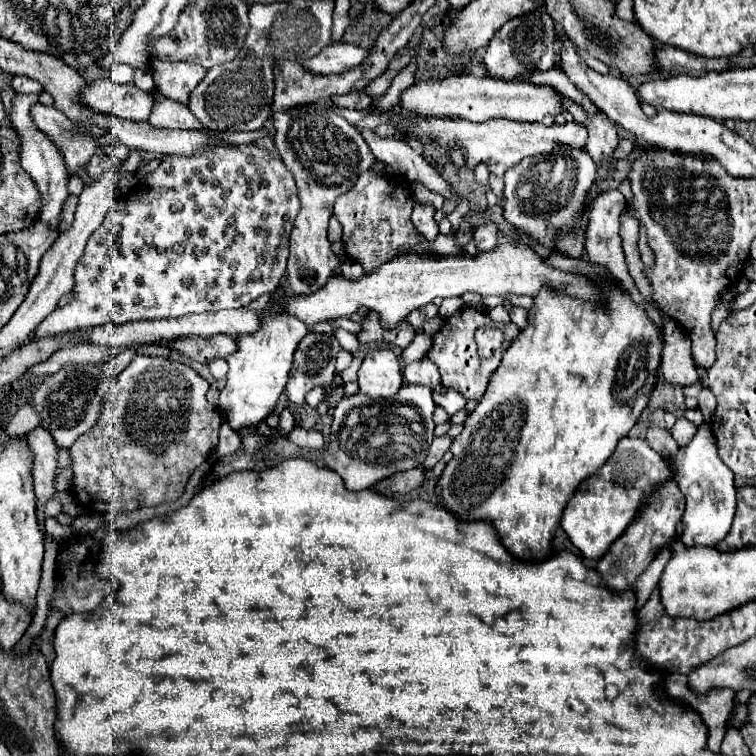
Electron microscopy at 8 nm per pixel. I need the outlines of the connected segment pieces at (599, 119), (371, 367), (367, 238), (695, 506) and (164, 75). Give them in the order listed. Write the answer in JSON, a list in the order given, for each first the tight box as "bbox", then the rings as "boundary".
[{"bbox":[585,110,619,162],"boundary":[[[601,110],[597,114],[587,114],[585,126],[589,130],[585,150],[593,156],[593,162],[605,162],[619,144],[617,126]]]},{"bbox":[357,348,403,398],"boundary":[[[373,348],[357,372],[359,392],[371,398],[393,398],[403,384],[399,358],[391,348]]]},{"bbox":[333,172,423,270],"boundary":[[[363,172],[355,188],[337,198],[333,210],[335,218],[343,226],[343,244],[347,254],[365,270],[373,270],[375,266],[381,266],[383,262],[397,256],[401,246],[423,242],[409,220],[415,204],[415,198],[403,184],[389,184],[389,180],[383,180],[371,172]]]},{"bbox":[673,424,735,546],"boundary":[[[701,424],[695,438],[679,448],[675,460],[673,460],[673,472],[675,482],[679,484],[687,508],[683,514],[683,536],[681,542],[685,546],[717,546],[729,532],[733,516],[735,516],[735,486],[733,486],[733,474],[723,466],[717,446],[713,442],[713,434],[709,424]]]},{"bbox":[149,58,207,104],"boundary":[[[157,58],[150,60],[149,69],[155,89],[163,96],[181,104],[189,102],[189,94],[207,74],[203,66],[195,66],[187,62],[159,62]]]}]

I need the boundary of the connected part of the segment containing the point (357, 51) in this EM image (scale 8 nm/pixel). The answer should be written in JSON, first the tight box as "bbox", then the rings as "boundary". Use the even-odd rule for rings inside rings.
{"bbox":[301,42,367,74],"boundary":[[[337,42],[325,46],[317,56],[303,60],[301,66],[313,74],[339,74],[351,66],[359,66],[363,58],[367,58],[367,48]]]}

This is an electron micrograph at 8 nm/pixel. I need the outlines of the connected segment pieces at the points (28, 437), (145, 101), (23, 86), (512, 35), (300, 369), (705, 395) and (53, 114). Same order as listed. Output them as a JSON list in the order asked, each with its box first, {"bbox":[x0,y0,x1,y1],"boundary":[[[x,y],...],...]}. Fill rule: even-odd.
[{"bbox":[25,426,57,502],"boundary":[[[37,426],[25,434],[25,442],[33,452],[33,488],[41,502],[51,500],[55,494],[55,470],[57,470],[57,446],[45,428]]]},{"bbox":[81,80,155,120],"boundary":[[[95,80],[81,92],[81,100],[95,112],[113,114],[125,120],[149,120],[155,94],[143,92],[135,84]]]},{"bbox":[11,74,43,94],"boundary":[[[19,74],[13,76],[11,88],[19,94],[41,94],[43,92],[43,86],[37,80],[33,80],[29,76],[19,76]]]},{"bbox":[483,10,557,80],"boundary":[[[535,10],[525,16],[509,20],[489,42],[483,62],[487,66],[487,72],[493,78],[501,80],[515,80],[517,76],[525,74],[529,76],[535,70],[549,70],[555,62],[551,62],[551,54],[557,50],[557,38],[555,38],[555,22],[545,10]]]},{"bbox":[287,332,341,404],"boundary":[[[309,332],[295,350],[295,362],[287,382],[287,398],[291,404],[305,404],[305,394],[315,388],[327,388],[333,382],[337,352],[341,350],[333,334]]]},{"bbox":[697,388,717,422],"boundary":[[[703,388],[703,390],[701,390],[701,394],[697,396],[697,400],[699,400],[699,410],[703,412],[705,422],[709,422],[709,420],[711,420],[711,416],[715,414],[715,406],[717,406],[713,392],[711,392],[709,388]]]},{"bbox":[31,104,99,176],"boundary":[[[35,104],[31,108],[31,116],[33,116],[35,124],[61,150],[69,176],[83,170],[85,164],[95,154],[95,150],[99,148],[99,142],[95,138],[91,138],[89,134],[83,134],[81,130],[77,130],[77,126],[63,112],[55,110],[53,106]]]}]

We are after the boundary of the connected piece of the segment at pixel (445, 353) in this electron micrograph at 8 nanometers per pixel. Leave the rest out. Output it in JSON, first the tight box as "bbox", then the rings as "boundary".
{"bbox":[425,308,519,400],"boundary":[[[463,308],[463,310],[457,310],[451,318],[443,320],[443,326],[433,336],[433,346],[425,354],[427,360],[437,364],[439,374],[441,374],[441,384],[445,388],[453,388],[453,390],[461,392],[465,398],[475,398],[475,400],[479,400],[485,394],[487,382],[489,382],[491,374],[497,370],[497,366],[501,362],[501,354],[503,354],[503,350],[499,350],[491,360],[483,362],[485,370],[481,370],[481,358],[477,354],[477,344],[475,344],[475,330],[479,326],[497,326],[497,328],[501,328],[507,342],[511,342],[519,334],[519,328],[513,322],[499,324],[499,322],[493,322],[485,312],[475,312],[475,310]]]}

